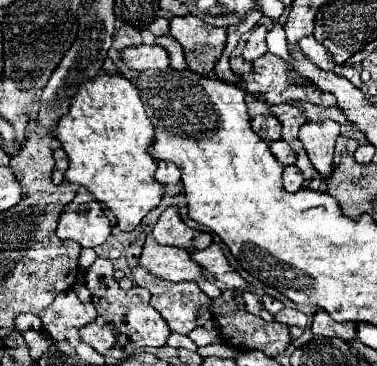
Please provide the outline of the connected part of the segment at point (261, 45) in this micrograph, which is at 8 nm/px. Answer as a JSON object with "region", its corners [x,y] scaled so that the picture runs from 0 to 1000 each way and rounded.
{"region":[[[687,68],[687,74],[676,74],[666,85],[666,101],[660,101],[660,112],[655,112],[650,134],[645,134],[645,161],[650,167],[666,167],[671,172],[676,161],[687,161],[687,156],[698,156],[708,145],[703,96],[708,96],[708,79],[698,68]]]}

